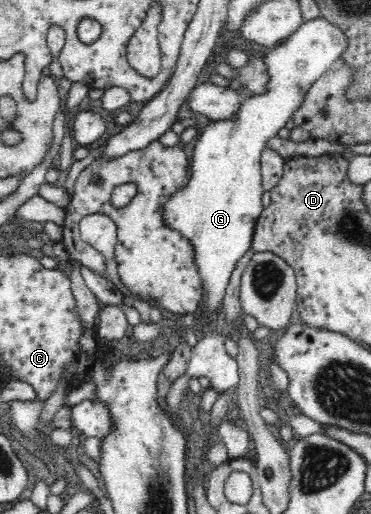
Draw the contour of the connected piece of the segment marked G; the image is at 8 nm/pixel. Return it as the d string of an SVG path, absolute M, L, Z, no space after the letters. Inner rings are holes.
M318 17L306 21L297 31L294 31L283 43L262 57L269 72L267 91L261 95L248 97L241 106L239 115L230 120L217 120L208 123L197 138L190 161L190 182L184 191L174 196L164 210L166 222L178 232L185 234L193 243L197 255L197 265L200 268L203 280L203 294L205 313L215 320L215 314L221 310L226 286L230 275L242 254L251 248L257 218L263 211L262 180L261 180L261 153L266 147L268 138L276 136L278 130L291 119L292 112L302 102L302 96L310 84L318 80L328 68L338 64L344 51L349 47L349 38L340 25L334 24L326 17Z

